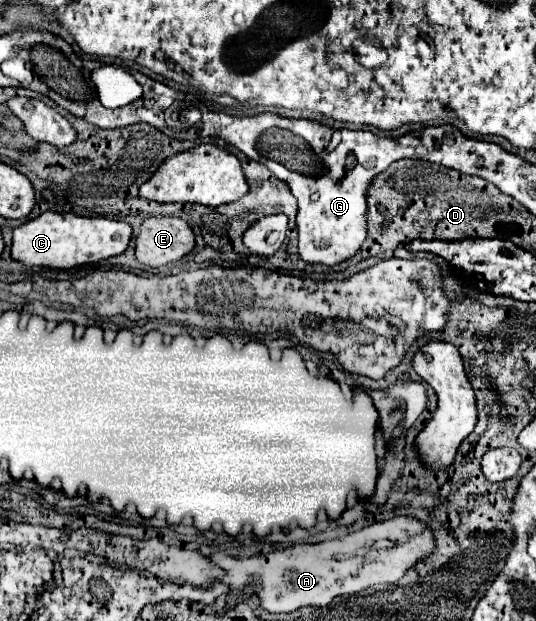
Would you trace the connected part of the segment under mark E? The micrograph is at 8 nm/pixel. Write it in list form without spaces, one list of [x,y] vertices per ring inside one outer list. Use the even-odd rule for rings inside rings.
[[[146,218],[136,236],[136,258],[140,264],[158,268],[180,260],[194,248],[192,228],[182,218]]]

